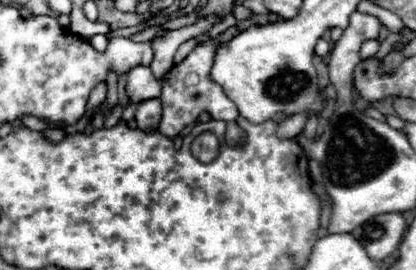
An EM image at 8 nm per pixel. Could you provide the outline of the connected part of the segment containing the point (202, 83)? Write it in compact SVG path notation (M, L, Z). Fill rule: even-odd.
M233 26L233 28L227 28L223 34L219 34L213 42L205 42L205 44L199 44L193 48L193 52L181 62L181 64L175 64L165 76L163 76L163 118L159 122L159 132L169 136L169 138L175 138L185 126L189 124L195 124L199 114L201 112L209 112L213 120L223 120L223 122L231 122L231 120L237 120L239 112L237 112L237 106L225 96L225 92L219 88L219 84L215 84L211 78L209 78L209 70L211 70L211 64L213 64L213 54L215 54L215 48L221 44L221 42L227 42L231 40L231 36L235 36L239 30Z

